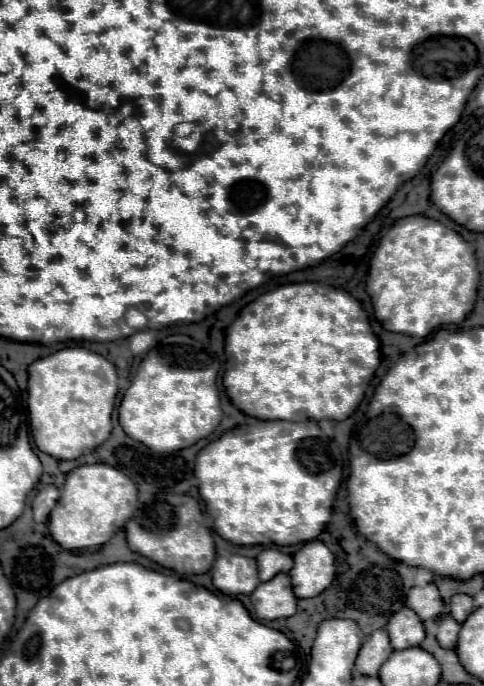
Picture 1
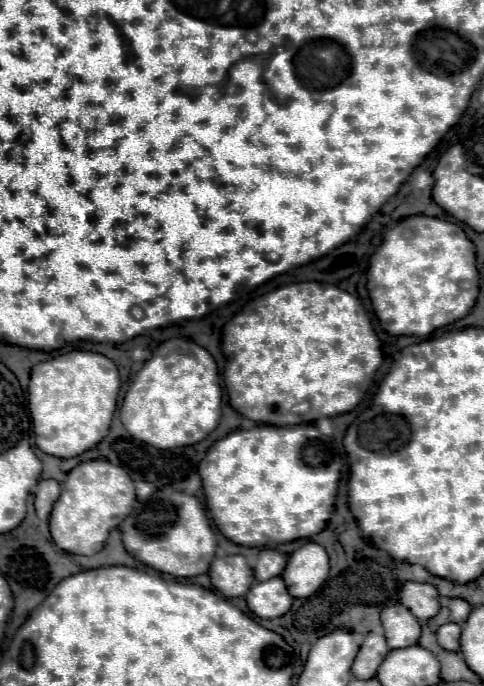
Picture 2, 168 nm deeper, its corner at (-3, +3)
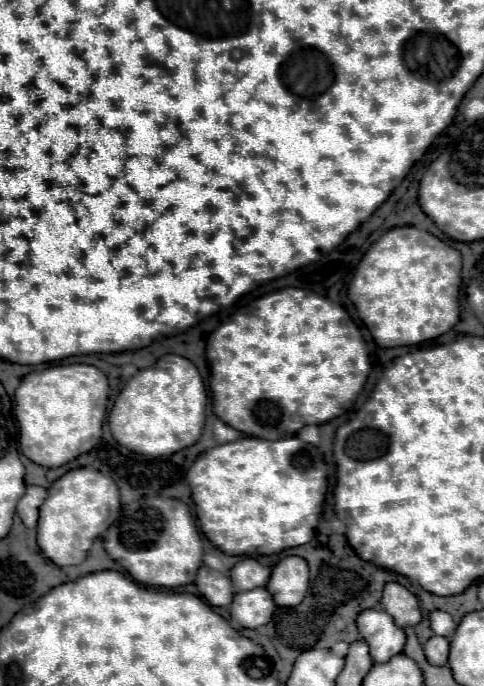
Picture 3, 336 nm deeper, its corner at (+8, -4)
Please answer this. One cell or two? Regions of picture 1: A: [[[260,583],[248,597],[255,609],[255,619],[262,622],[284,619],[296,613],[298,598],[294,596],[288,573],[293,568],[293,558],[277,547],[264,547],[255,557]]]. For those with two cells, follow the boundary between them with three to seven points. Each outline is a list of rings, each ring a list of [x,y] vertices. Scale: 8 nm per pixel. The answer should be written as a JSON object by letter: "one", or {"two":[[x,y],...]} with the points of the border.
{"A":{"two":[[287,574],[279,572],[270,579],[260,582]]}}

